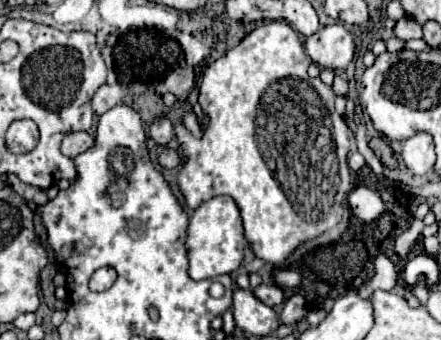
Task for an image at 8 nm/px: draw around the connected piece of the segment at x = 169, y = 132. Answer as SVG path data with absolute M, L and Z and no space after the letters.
M164 116L164 118L158 118L156 122L152 122L150 126L150 138L160 144L160 146L166 146L172 138L174 138L174 130L172 130L172 122Z

